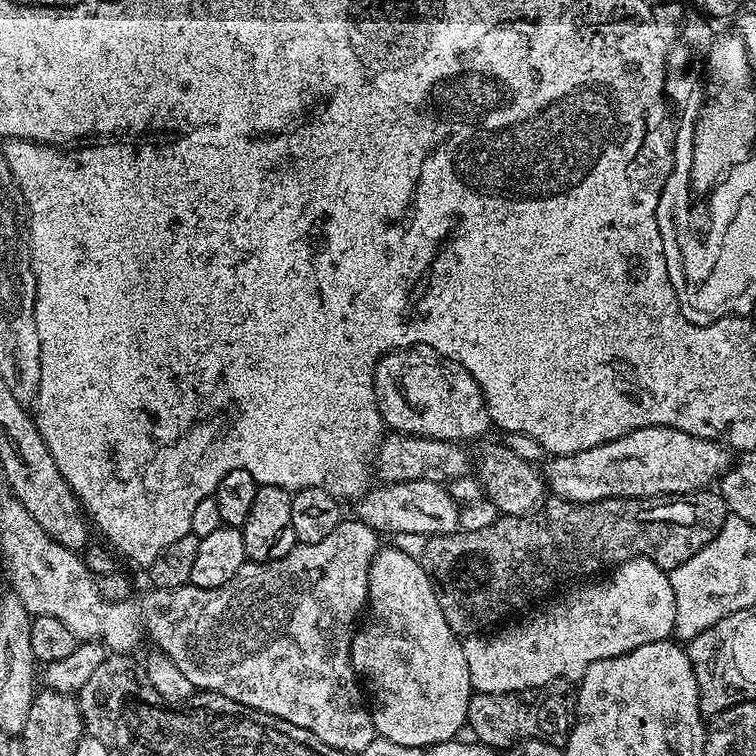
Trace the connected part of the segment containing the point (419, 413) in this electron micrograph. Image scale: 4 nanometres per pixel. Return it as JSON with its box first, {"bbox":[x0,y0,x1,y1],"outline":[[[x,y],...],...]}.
{"bbox":[375,344,490,442],"outline":[[[416,344],[381,355],[375,368],[375,396],[385,425],[400,434],[469,442],[490,428],[488,405],[476,379],[459,364],[442,362],[432,347]]]}

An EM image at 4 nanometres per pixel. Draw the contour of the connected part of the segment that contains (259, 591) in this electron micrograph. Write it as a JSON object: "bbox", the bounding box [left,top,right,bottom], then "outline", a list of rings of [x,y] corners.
{"bbox":[144,519,382,754],"outline":[[[341,519],[340,524],[334,526],[331,534],[327,538],[322,538],[322,542],[297,543],[296,547],[277,560],[271,560],[265,564],[246,562],[240,567],[238,574],[234,574],[234,578],[230,578],[230,582],[217,588],[196,588],[189,582],[183,588],[162,588],[149,591],[149,596],[144,600],[144,628],[152,635],[152,640],[156,643],[153,645],[159,651],[165,652],[176,663],[178,670],[182,670],[182,674],[186,674],[186,678],[190,678],[193,689],[205,688],[208,692],[217,692],[218,695],[225,696],[226,699],[233,700],[236,704],[241,704],[241,709],[262,710],[274,718],[282,718],[294,726],[302,726],[302,730],[310,730],[310,734],[314,734],[314,738],[326,742],[326,746],[334,746],[345,754],[352,754],[352,752],[362,754],[366,750],[366,746],[370,746],[370,742],[377,739],[377,734],[372,721],[372,713],[366,707],[366,696],[362,691],[361,681],[352,668],[350,648],[358,621],[368,607],[370,566],[382,541],[376,537],[377,529],[373,525],[363,519],[360,520]]]}

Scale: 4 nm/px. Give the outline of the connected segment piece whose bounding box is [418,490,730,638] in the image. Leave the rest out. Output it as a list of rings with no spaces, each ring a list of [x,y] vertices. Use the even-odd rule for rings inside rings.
[[[716,490],[638,500],[606,498],[585,504],[548,498],[536,511],[527,512],[524,516],[501,514],[494,526],[486,526],[486,530],[457,530],[441,532],[439,536],[429,536],[423,541],[424,553],[419,553],[418,559],[434,586],[438,606],[442,606],[442,614],[446,614],[450,630],[454,630],[457,636],[463,638],[475,636],[499,625],[499,620],[507,612],[526,607],[531,600],[546,595],[563,580],[572,580],[575,576],[592,578],[605,570],[625,564],[627,560],[649,560],[665,570],[682,566],[682,562],[694,558],[694,554],[702,550],[702,546],[706,546],[716,537],[718,530],[724,525],[724,519],[729,515],[726,502]]]

